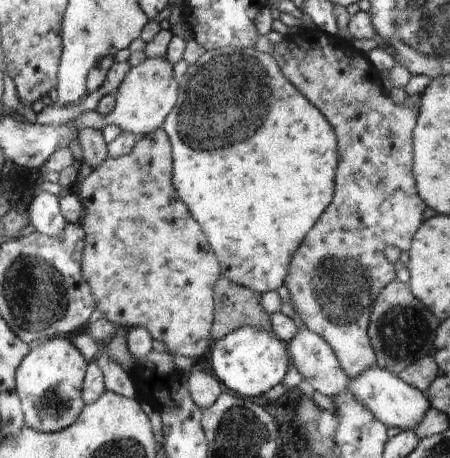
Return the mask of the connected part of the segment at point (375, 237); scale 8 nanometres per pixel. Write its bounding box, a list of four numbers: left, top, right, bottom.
[255,28,426,379]

